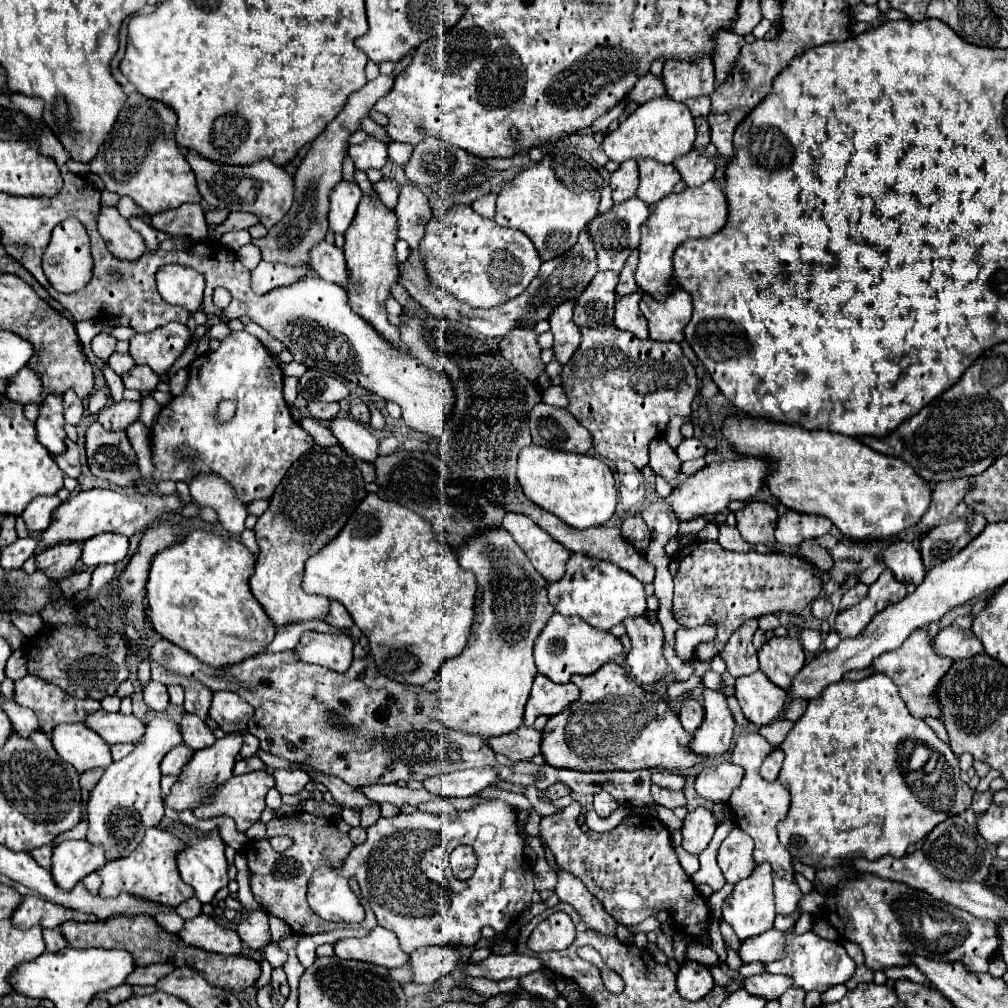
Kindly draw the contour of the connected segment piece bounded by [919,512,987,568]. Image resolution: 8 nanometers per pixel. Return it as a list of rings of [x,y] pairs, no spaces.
[[[975,512],[973,524],[967,524],[965,518],[957,518],[953,522],[945,522],[945,524],[935,526],[933,530],[929,530],[921,538],[919,550],[923,556],[923,564],[927,568],[933,568],[933,566],[945,562],[947,558],[955,556],[973,538],[979,536],[979,532],[985,528],[985,524],[987,524],[987,520],[983,520],[983,516],[979,516]]]

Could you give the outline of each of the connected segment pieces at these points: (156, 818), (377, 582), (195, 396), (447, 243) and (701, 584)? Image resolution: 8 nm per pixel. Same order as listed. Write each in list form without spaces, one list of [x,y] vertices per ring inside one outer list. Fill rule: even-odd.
[[[153,718],[147,724],[143,740],[135,744],[135,750],[113,762],[101,780],[91,790],[87,812],[89,812],[89,832],[87,840],[93,844],[103,844],[107,860],[127,856],[141,842],[143,834],[151,826],[159,826],[163,818],[163,800],[161,800],[161,770],[159,764],[163,756],[181,742],[181,728],[167,718]]]
[[[369,494],[351,514],[339,536],[305,562],[303,590],[337,600],[347,608],[353,622],[369,638],[369,654],[381,676],[401,684],[423,686],[433,680],[443,660],[459,656],[465,648],[473,624],[477,584],[475,576],[459,566],[455,552],[439,542],[435,528],[425,518],[397,502]]]
[[[231,332],[215,352],[197,356],[189,364],[189,382],[181,396],[167,404],[157,424],[151,430],[151,450],[155,462],[155,482],[157,480],[183,480],[187,482],[195,472],[215,472],[223,476],[239,494],[239,498],[249,504],[259,498],[271,498],[275,486],[287,472],[287,468],[309,448],[313,438],[291,418],[289,406],[283,400],[283,372],[275,356],[251,334]],[[221,400],[233,400],[237,410],[235,416],[219,426],[215,424],[215,408]],[[181,450],[193,450],[195,456],[183,456]]]
[[[455,204],[447,214],[431,218],[419,252],[423,254],[429,280],[471,308],[493,308],[519,296],[541,266],[539,254],[523,232],[501,228],[467,204]]]
[[[697,540],[687,548],[681,548],[671,556],[669,570],[675,582],[675,598],[673,598],[673,618],[681,626],[701,626],[715,622],[717,636],[711,642],[699,644],[695,648],[695,656],[703,662],[713,660],[729,640],[729,636],[747,620],[747,618],[761,618],[763,614],[801,614],[821,592],[821,578],[815,564],[807,562],[799,556],[781,556],[781,554],[755,554],[755,552],[727,552],[719,542],[703,542]]]

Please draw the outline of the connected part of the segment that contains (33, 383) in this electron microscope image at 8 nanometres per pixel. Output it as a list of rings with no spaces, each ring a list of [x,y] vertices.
[[[21,368],[7,384],[7,392],[5,396],[13,402],[19,404],[37,404],[41,406],[43,402],[43,384],[39,380],[39,376],[31,370],[31,368]]]

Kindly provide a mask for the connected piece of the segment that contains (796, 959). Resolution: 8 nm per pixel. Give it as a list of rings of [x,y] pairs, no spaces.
[[[805,932],[801,936],[797,934],[787,934],[787,946],[785,946],[785,958],[773,964],[767,964],[767,970],[771,974],[787,974],[793,978],[795,988],[803,988],[805,992],[809,990],[819,990],[825,992],[835,984],[845,984],[853,974],[855,974],[855,962],[847,956],[845,948],[839,942],[829,942],[813,932]]]

